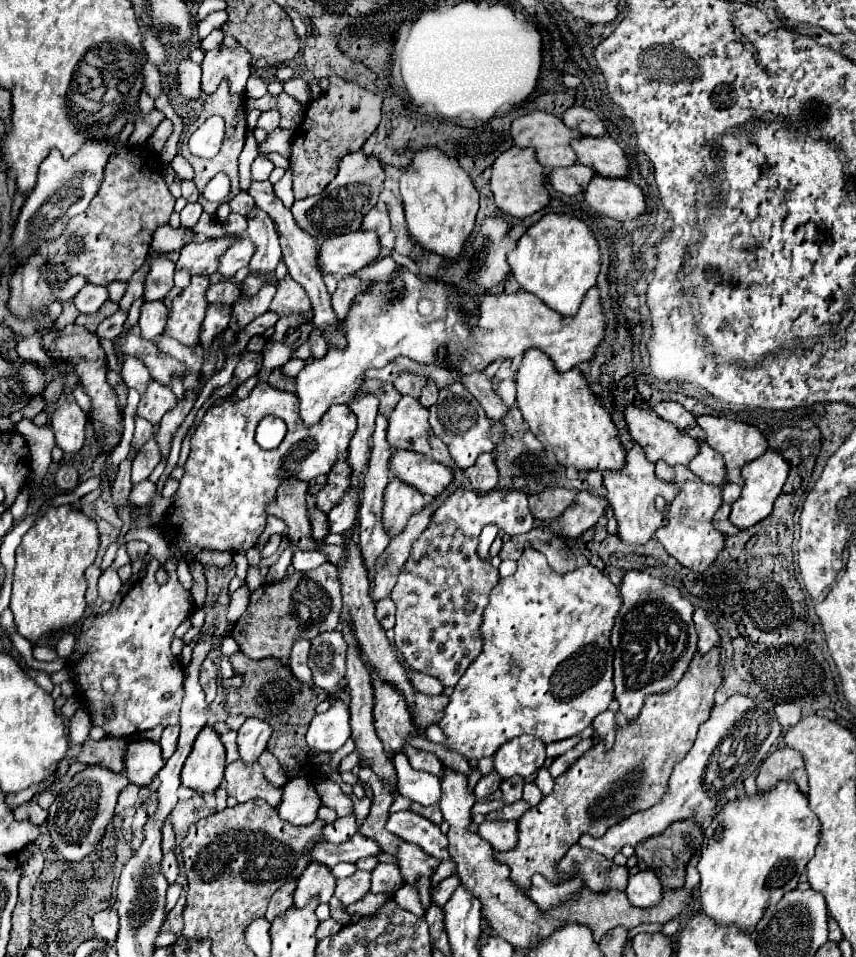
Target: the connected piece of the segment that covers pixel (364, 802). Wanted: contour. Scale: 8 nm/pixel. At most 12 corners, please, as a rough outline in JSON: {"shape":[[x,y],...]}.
{"shape":[[352,798],[356,826],[370,812],[370,798]]}

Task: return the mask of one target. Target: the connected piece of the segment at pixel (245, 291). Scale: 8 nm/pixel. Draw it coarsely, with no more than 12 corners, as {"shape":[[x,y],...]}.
{"shape":[[256,206],[246,234],[256,244],[240,298],[254,296],[282,260],[274,222]]}

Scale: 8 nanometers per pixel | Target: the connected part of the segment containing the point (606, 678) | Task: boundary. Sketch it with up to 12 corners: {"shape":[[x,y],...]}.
{"shape":[[526,544],[438,724],[468,760],[614,700],[618,588]]}

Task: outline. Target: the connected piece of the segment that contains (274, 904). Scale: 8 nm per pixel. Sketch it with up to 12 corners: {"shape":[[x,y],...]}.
{"shape":[[290,880],[270,898],[268,922],[286,912],[292,902],[296,880]]}

